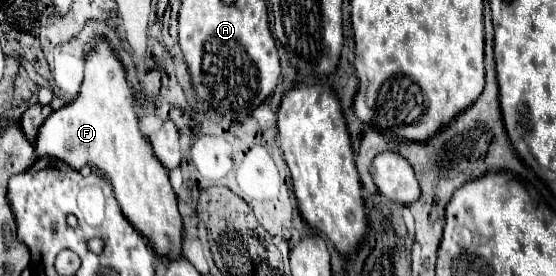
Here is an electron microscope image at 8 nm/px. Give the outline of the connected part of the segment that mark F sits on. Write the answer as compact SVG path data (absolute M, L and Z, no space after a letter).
M88 51L86 55L86 69L84 69L84 83L76 97L76 101L68 103L66 107L54 111L42 125L36 141L36 153L40 157L56 157L66 161L72 169L82 169L82 165L96 165L106 173L110 179L116 199L122 205L124 215L128 221L146 237L150 239L150 247L156 255L166 259L182 257L182 217L178 213L178 201L172 191L168 171L160 167L160 161L152 155L152 147L138 131L138 117L134 113L134 97L132 89L126 81L124 67L116 67L112 59L108 59L112 51Z

